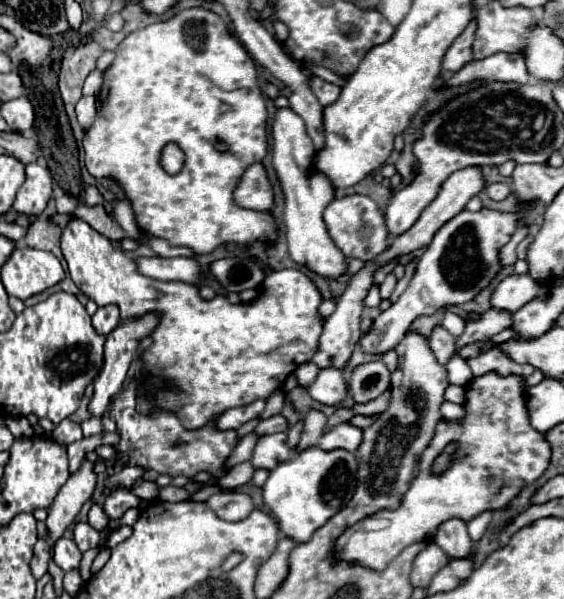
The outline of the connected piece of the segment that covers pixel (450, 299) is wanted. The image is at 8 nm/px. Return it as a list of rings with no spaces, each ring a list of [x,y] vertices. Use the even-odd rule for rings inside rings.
[[[482,208],[478,212],[462,210],[458,216],[448,220],[424,250],[414,278],[404,294],[374,320],[372,330],[360,340],[362,350],[370,354],[392,350],[404,338],[408,326],[416,318],[430,316],[446,306],[470,302],[504,268],[500,262],[500,250],[522,224],[528,228],[532,226],[532,220],[524,210],[500,212],[492,208]]]

